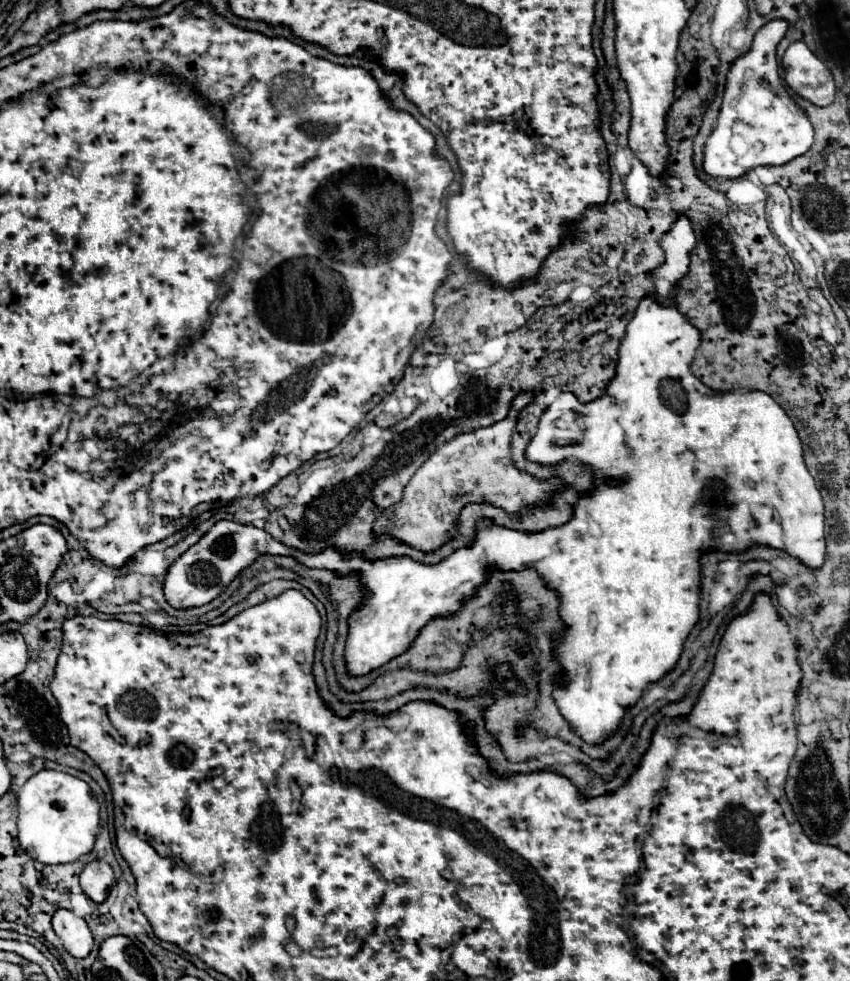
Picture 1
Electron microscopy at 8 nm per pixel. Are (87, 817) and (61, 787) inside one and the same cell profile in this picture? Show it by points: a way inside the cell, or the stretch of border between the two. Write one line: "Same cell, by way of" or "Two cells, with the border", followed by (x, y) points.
Same cell, by way of (76, 799)

